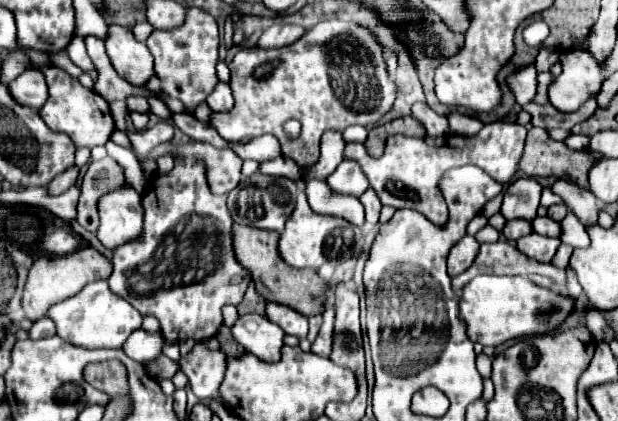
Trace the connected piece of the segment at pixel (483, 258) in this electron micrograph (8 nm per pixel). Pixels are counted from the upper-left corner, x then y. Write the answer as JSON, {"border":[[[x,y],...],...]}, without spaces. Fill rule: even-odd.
{"border":[[[498,240],[494,244],[482,244],[480,246],[480,252],[478,252],[474,264],[468,268],[468,272],[462,272],[462,274],[452,278],[452,290],[456,292],[456,296],[460,296],[462,286],[478,274],[498,274],[498,276],[542,274],[542,276],[552,278],[554,286],[564,286],[566,284],[564,270],[520,254],[506,240]]]}

